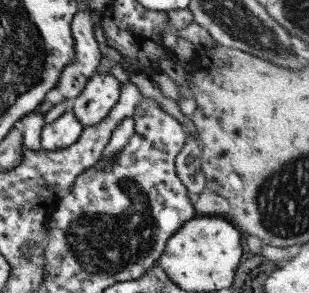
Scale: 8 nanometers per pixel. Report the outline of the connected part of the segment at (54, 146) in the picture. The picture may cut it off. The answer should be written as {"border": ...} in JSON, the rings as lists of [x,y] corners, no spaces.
{"border":[[[67,109],[40,130],[39,144],[42,150],[55,151],[66,148],[79,138],[83,126],[71,110]]]}

